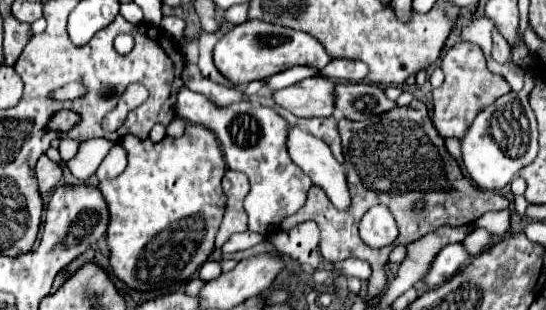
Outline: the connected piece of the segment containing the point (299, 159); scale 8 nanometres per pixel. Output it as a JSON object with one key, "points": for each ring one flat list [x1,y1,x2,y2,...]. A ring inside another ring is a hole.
{"points":[[292,127,288,133,288,153,292,161,314,181,314,185,328,195,336,209,342,211,352,205,342,165,334,159,322,139]]}

